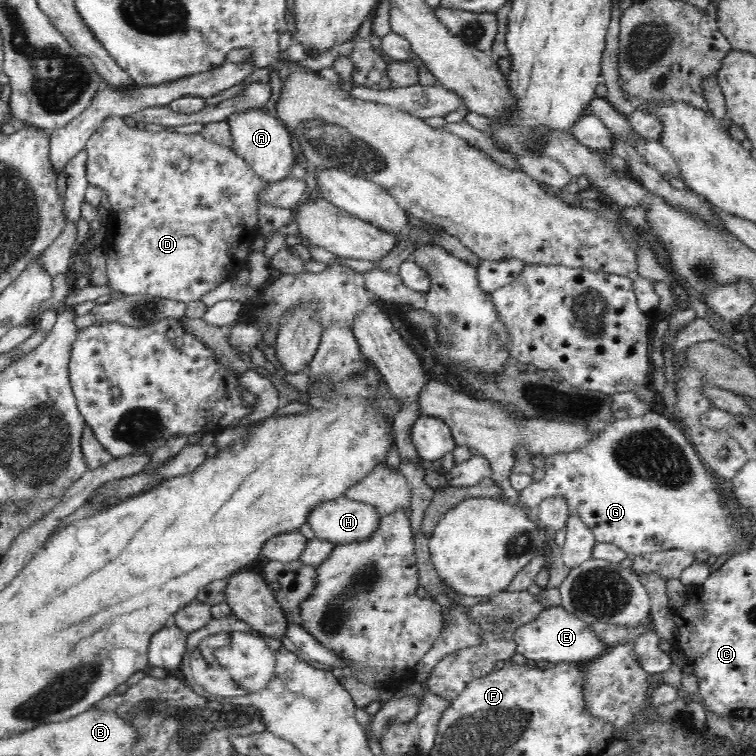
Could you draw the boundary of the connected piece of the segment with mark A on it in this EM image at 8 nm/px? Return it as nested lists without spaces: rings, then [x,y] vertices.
[[[265,108],[250,109],[231,114],[227,120],[233,136],[233,146],[236,154],[240,155],[252,170],[262,179],[265,184],[275,183],[281,180],[294,178],[292,170],[294,166],[294,152],[292,151],[291,135],[288,128],[278,117],[271,115]]]

